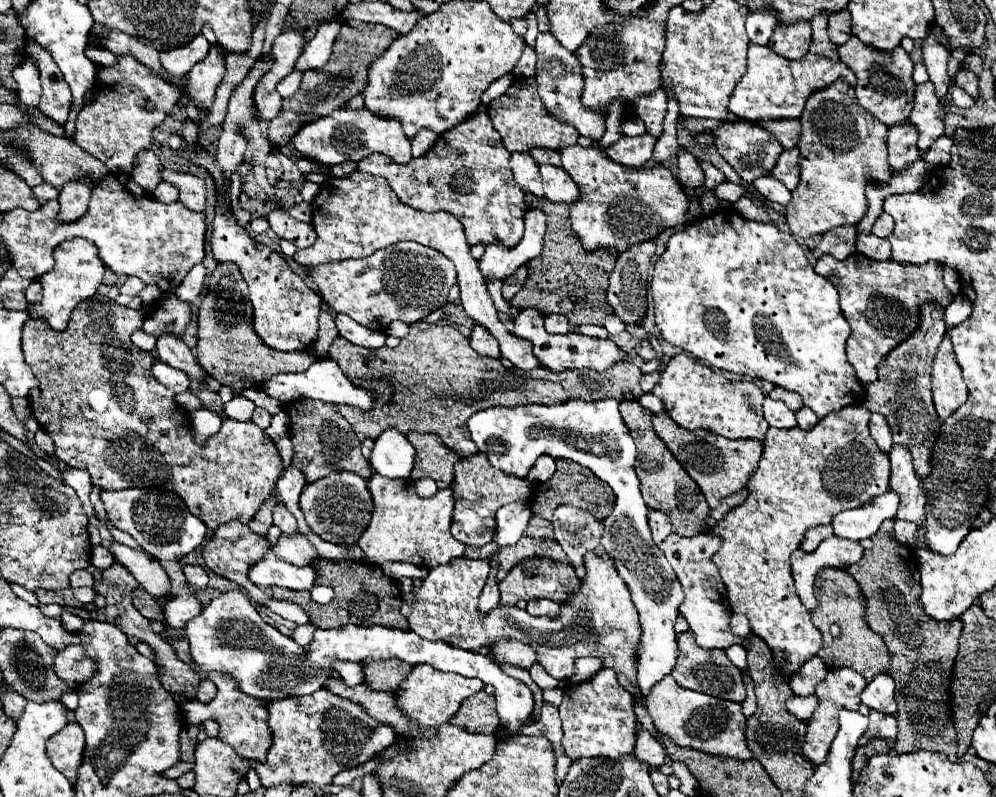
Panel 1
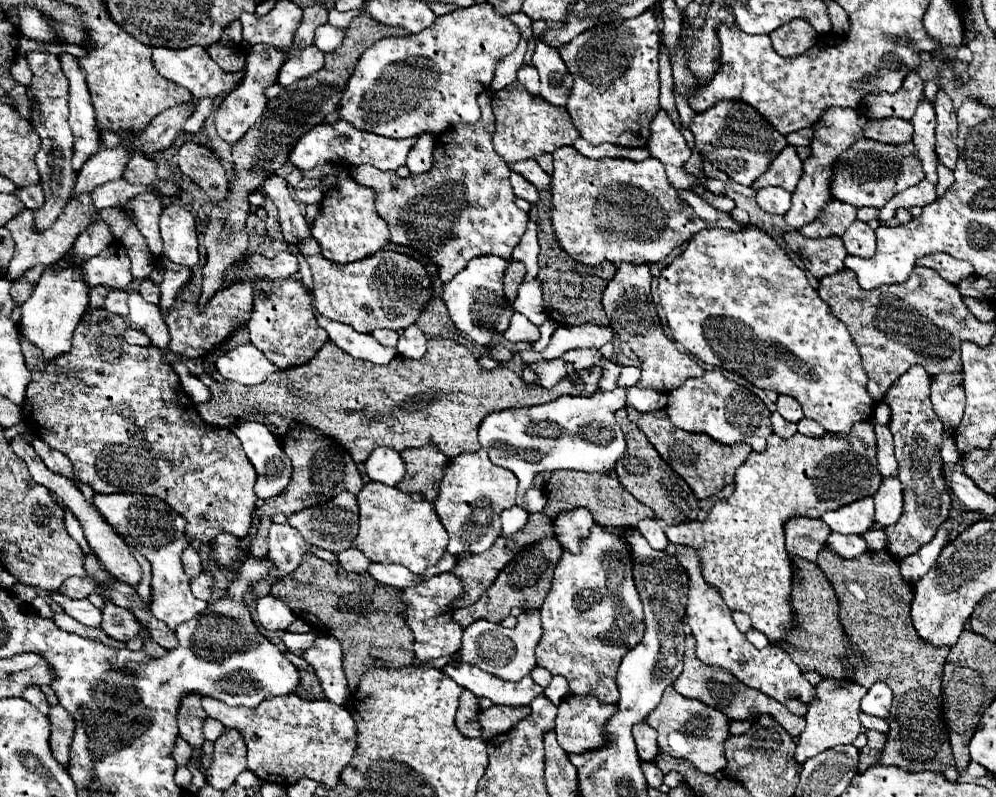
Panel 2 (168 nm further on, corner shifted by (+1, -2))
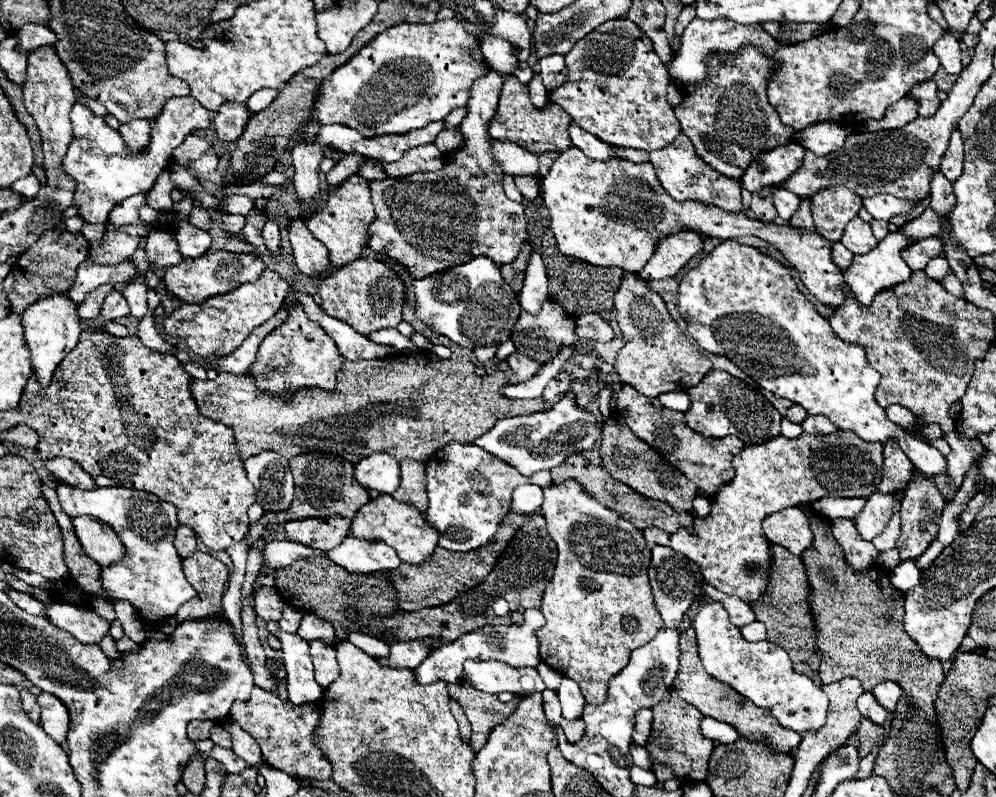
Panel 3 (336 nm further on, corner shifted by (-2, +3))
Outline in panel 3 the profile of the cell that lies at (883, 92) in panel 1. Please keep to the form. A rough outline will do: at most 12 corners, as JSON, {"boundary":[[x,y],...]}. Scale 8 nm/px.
{"boundary":[[916,83],[908,97],[920,107],[920,117],[932,117],[938,107],[936,83]]}

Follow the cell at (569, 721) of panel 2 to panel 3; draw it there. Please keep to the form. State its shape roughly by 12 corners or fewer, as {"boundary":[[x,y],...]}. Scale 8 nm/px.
{"boundary":[[564,719],[560,727],[570,743],[580,741],[586,723],[582,719]]}

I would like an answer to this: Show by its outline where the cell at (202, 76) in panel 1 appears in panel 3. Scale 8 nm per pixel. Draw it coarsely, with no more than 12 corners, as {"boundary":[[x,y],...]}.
{"boundary":[[132,119],[118,133],[132,153],[152,141],[152,121]]}

